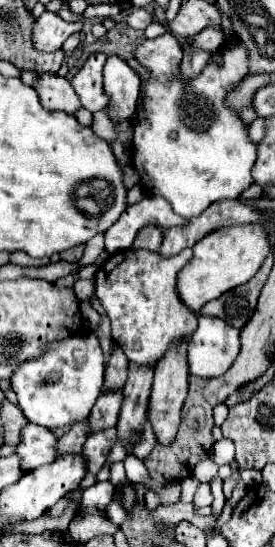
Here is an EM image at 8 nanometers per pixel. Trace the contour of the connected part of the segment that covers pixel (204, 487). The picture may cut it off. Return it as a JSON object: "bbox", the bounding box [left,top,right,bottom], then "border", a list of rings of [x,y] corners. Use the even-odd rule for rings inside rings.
{"bbox":[195,483,213,507],"border":[[[201,483],[201,487],[197,489],[197,495],[195,495],[195,503],[199,507],[207,507],[207,505],[211,505],[211,501],[213,501],[213,495],[209,491],[209,483]]]}

